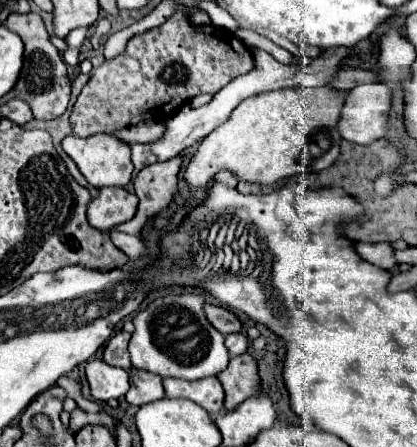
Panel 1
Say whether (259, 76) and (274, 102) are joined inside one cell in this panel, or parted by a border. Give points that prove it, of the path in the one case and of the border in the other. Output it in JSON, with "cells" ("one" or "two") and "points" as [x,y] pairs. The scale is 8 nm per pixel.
{"cells":"two","points":[[203,138],[213,133],[220,125],[226,123],[230,115],[244,102],[244,99],[249,99],[262,93],[279,91],[280,89],[327,86]]}

